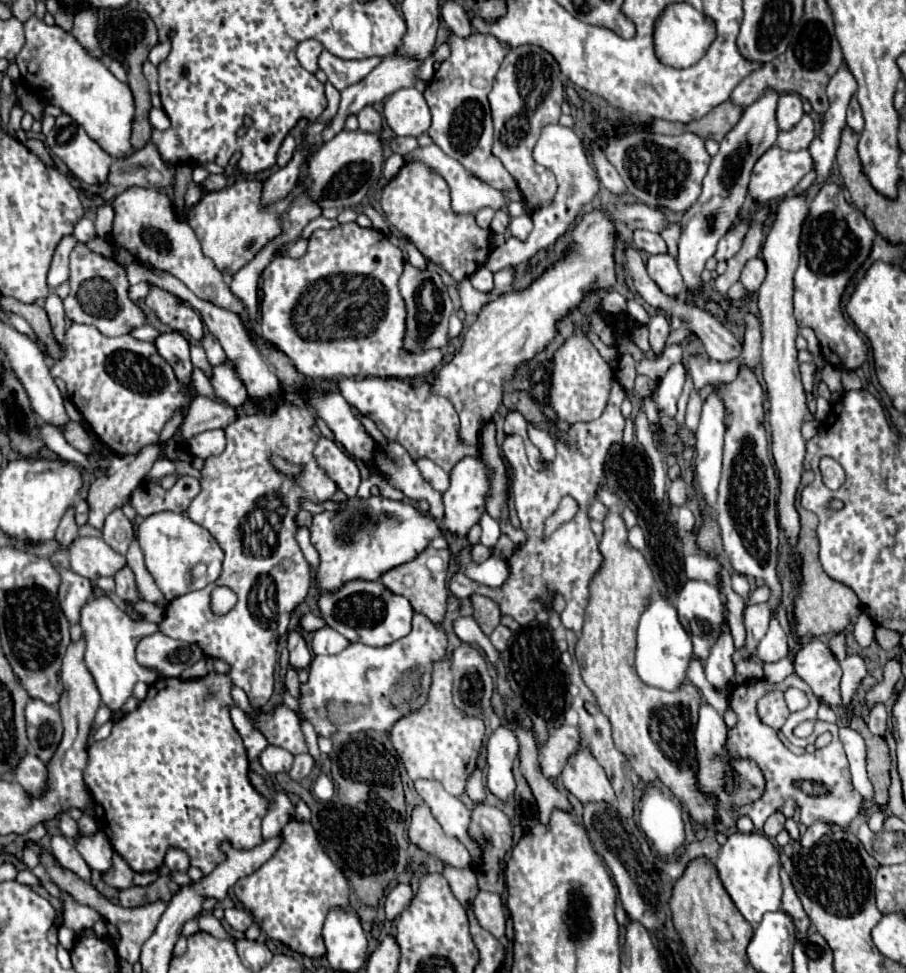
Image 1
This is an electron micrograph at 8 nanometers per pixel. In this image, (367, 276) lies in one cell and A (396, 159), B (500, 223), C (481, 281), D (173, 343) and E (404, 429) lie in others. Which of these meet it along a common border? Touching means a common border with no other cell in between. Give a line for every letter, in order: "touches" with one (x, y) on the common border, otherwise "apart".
A: apart
B: apart
C: apart
D: apart
E: touches (373, 376)

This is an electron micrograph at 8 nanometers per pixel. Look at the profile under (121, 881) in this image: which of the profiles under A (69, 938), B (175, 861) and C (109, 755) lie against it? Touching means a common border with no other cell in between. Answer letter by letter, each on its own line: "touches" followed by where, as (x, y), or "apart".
A: apart
B: apart
C: touches (125, 861)

